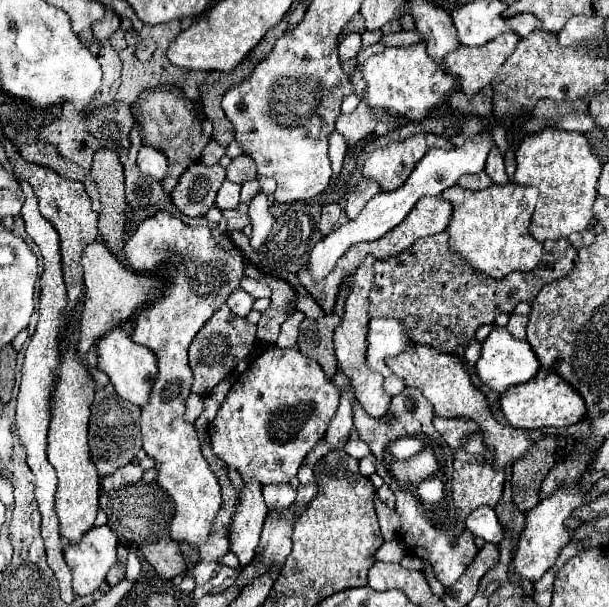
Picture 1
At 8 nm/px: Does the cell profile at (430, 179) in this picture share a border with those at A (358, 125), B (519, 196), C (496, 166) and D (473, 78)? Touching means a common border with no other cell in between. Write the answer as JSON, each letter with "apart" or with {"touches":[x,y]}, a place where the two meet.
{"A":"apart","B":{"touches":[448,188]},"C":{"touches":[487,155]},"D":"apart"}

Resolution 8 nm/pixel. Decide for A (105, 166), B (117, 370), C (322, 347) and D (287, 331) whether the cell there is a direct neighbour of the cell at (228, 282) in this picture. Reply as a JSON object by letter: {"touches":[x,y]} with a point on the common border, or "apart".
{"A":{"touches":[124,254]},"B":{"touches":[156,361]},"C":"apart","D":"apart"}

